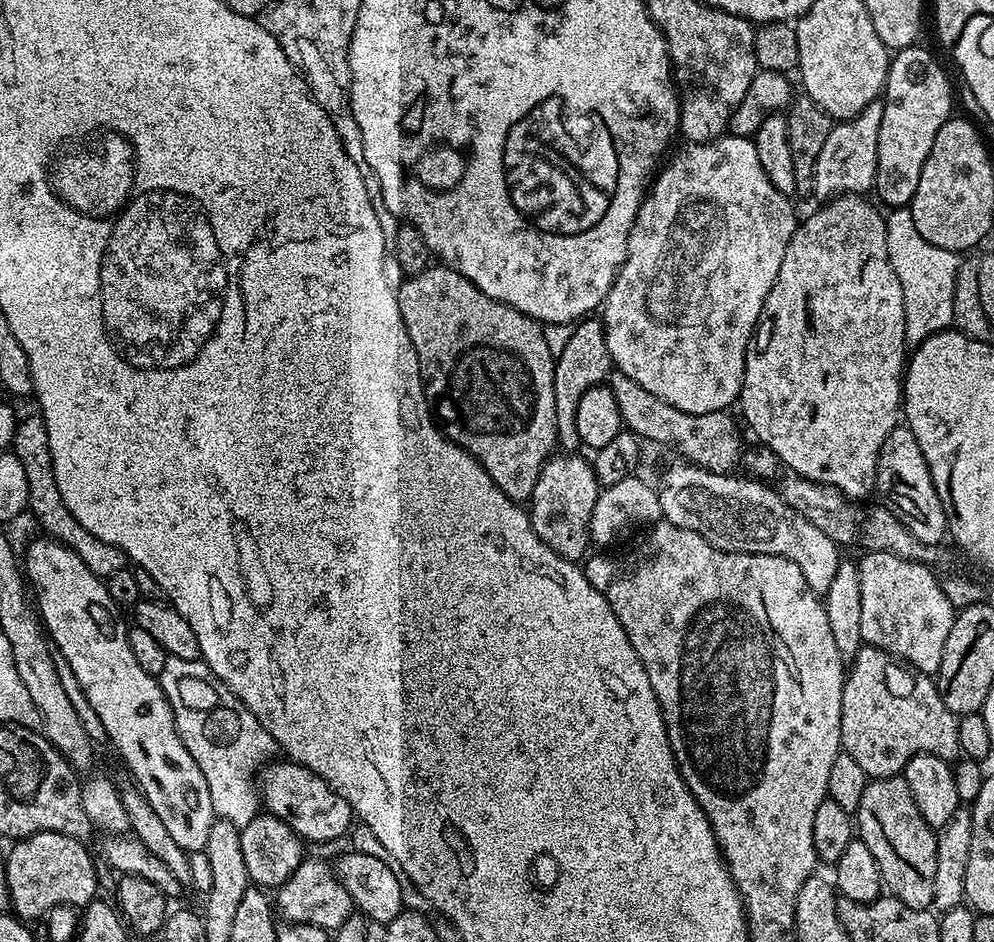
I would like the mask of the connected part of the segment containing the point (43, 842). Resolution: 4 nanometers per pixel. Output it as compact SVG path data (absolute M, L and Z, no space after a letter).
M45 830L17 840L11 847L2 870L8 883L11 911L19 919L33 922L39 916L47 917L59 903L72 904L80 910L97 899L96 860L88 853L88 844L55 830Z

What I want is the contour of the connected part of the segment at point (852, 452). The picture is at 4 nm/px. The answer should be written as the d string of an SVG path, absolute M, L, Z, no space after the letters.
M860 194L834 196L821 203L817 212L801 219L790 238L790 246L786 246L786 254L782 258L782 270L778 270L778 278L774 278L774 286L764 303L760 320L756 324L756 333L748 343L746 350L746 366L744 367L744 385L740 387L738 397L739 415L744 415L743 423L752 427L752 432L759 443L770 446L774 454L778 454L781 465L789 473L805 476L819 484L834 486L843 496L853 502L861 502L868 495L873 495L876 487L876 467L882 450L882 442L886 442L886 434L898 427L902 416L902 385L906 371L906 310L902 298L902 286L898 282L898 274L890 266L890 258L886 250L886 216L875 203L874 205Z

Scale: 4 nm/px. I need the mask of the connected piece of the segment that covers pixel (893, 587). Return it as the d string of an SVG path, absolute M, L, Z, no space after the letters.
M868 550L863 554L858 567L864 644L881 648L918 672L939 672L946 638L950 638L950 626L954 626L957 613L942 590L941 577L935 576L928 564L900 558L893 552Z

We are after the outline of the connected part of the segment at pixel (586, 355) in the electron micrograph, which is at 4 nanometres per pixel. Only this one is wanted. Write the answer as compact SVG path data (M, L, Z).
M585 318L575 325L567 345L554 359L554 410L556 411L556 443L565 453L572 454L581 447L578 438L578 402L586 390L601 387L614 365L606 346L604 325L599 319Z

